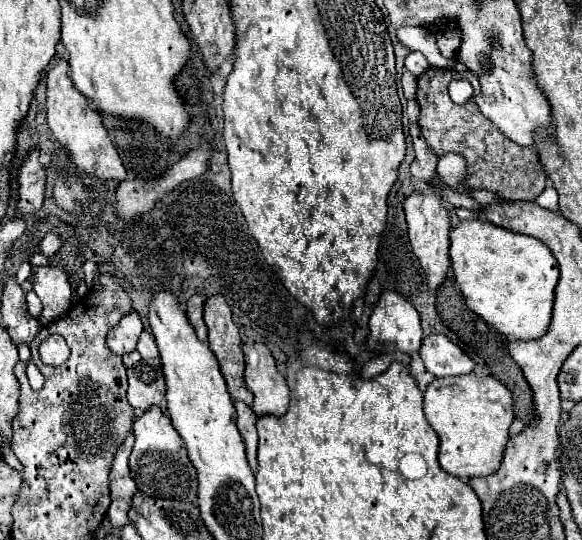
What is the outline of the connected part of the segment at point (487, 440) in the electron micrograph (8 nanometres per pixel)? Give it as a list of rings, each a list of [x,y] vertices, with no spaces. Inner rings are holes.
[[[474,373],[434,379],[424,393],[424,415],[440,437],[438,461],[446,473],[470,479],[498,471],[508,443],[508,429],[514,421],[512,395],[500,381]]]

